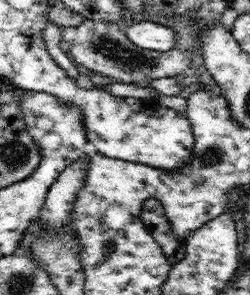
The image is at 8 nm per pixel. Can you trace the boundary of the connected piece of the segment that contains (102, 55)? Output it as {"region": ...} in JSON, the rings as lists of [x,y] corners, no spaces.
{"region":[[[84,19],[81,25],[62,26],[61,39],[77,64],[120,83],[149,87],[152,80],[183,74],[190,67],[188,51],[181,51],[176,47],[169,51],[155,51],[139,47],[121,31],[117,22]]]}

